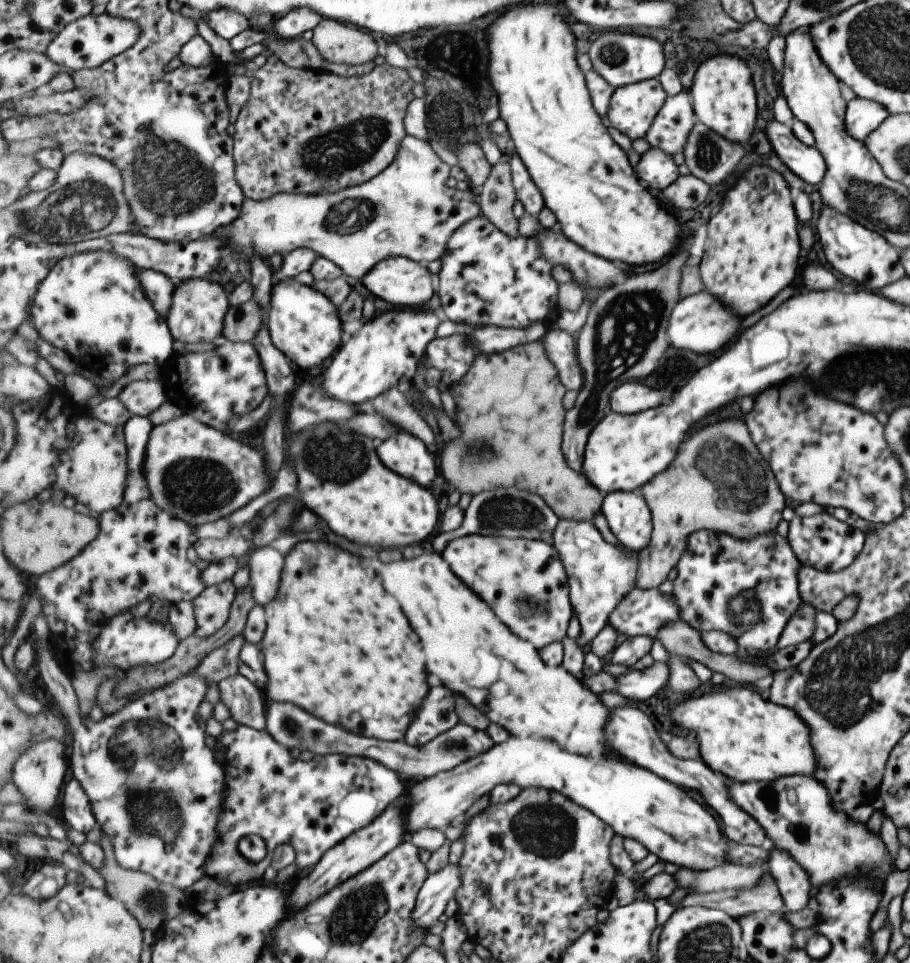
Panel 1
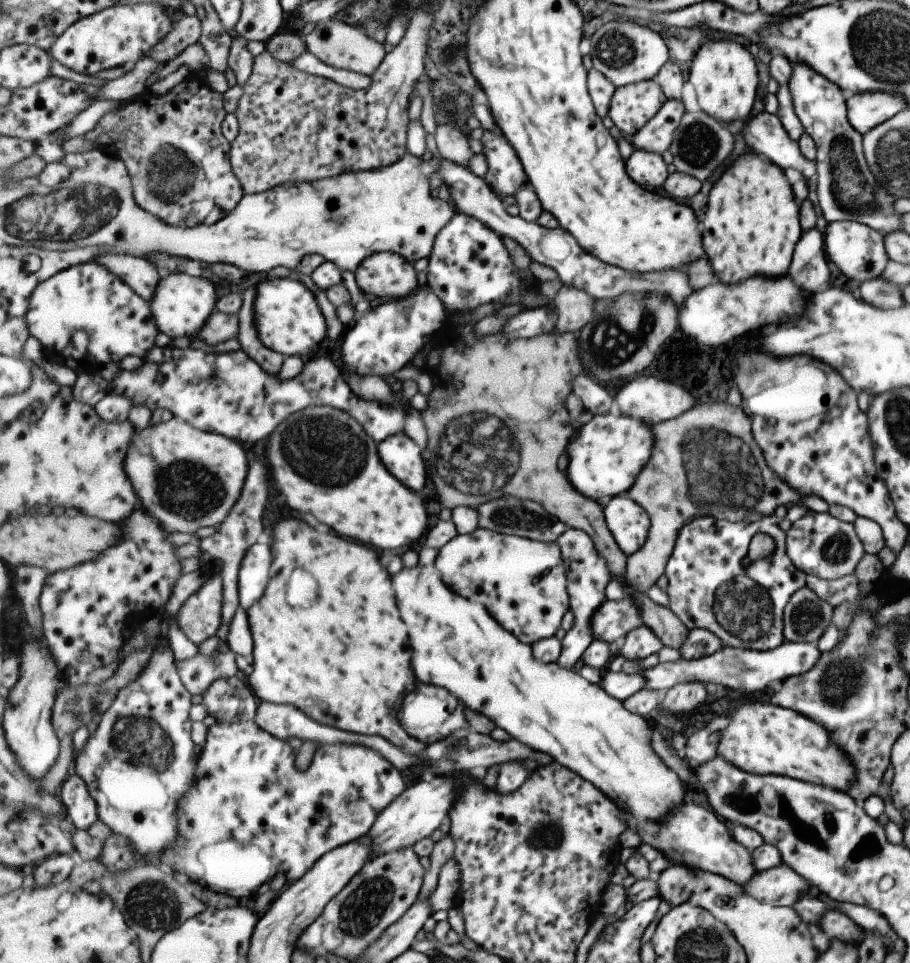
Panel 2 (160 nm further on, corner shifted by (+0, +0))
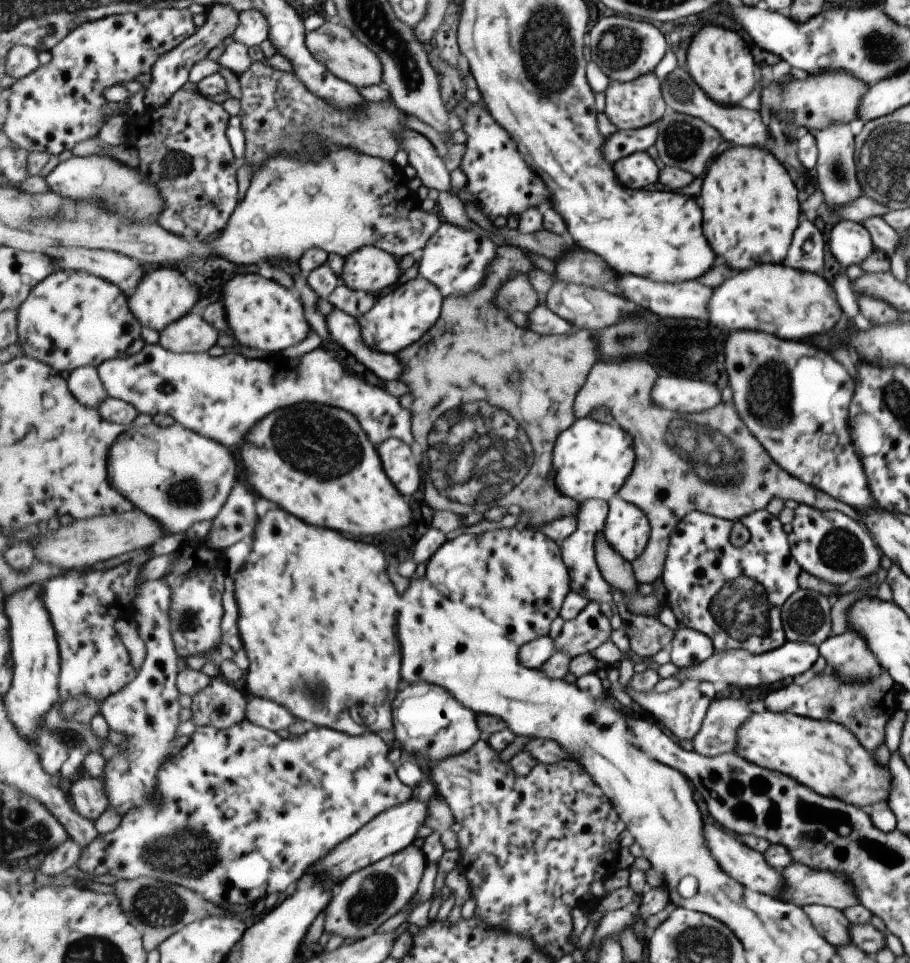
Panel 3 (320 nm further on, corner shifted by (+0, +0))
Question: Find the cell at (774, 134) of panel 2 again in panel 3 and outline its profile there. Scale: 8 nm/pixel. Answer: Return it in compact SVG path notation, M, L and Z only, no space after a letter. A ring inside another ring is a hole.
M679 65L667 78L662 80L662 89L668 109L691 115L714 126L720 133L722 138L729 140L731 144L741 144L741 146L759 146L765 148L772 144L767 136L767 129L763 126L763 118L760 112L756 110L745 110L741 106L723 106L716 103L693 78L693 75Z

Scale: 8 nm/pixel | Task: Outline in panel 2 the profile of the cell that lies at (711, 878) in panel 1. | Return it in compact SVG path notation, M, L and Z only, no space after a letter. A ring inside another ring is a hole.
M671 865L656 875L660 897L671 907L689 902L696 887L696 875L691 868L683 865Z

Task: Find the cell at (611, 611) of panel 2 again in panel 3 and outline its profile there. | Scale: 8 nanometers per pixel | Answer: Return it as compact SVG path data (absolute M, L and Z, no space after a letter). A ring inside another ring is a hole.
M591 601L573 620L564 621L560 635L554 640L557 651L578 657L593 652L611 638L611 620L604 616L598 601Z

